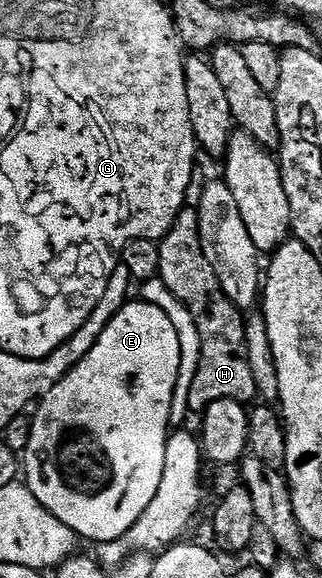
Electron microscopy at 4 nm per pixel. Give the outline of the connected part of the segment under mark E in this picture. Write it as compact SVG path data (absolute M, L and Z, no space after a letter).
M139 298L125 303L124 307L118 310L116 317L106 326L106 330L102 330L98 342L94 342L86 358L82 358L82 362L78 362L65 372L64 377L46 395L40 397L34 408L36 413L31 413L29 444L22 453L23 483L33 492L38 502L54 514L59 522L64 522L70 530L76 532L81 541L96 540L97 545L102 545L111 540L121 540L130 530L130 526L134 526L134 522L142 518L142 510L146 510L146 506L154 502L154 494L158 494L158 486L162 486L162 470L166 466L166 442L172 424L170 406L174 398L174 386L178 386L178 370L182 362L180 336L182 336L181 329L176 328L174 322L166 318L165 312L158 310L158 306L148 304Z

